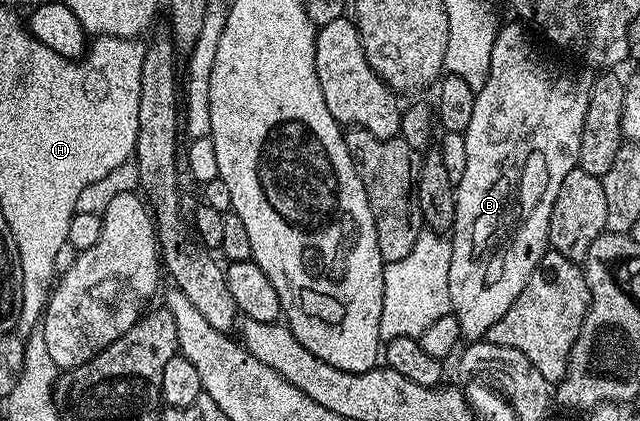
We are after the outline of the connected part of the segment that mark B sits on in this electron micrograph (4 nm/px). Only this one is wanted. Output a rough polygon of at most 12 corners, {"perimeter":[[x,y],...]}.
{"perimeter":[[495,32],[448,291],[485,338],[547,253],[590,81]]}

